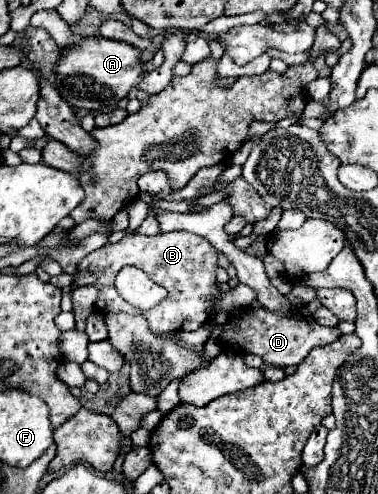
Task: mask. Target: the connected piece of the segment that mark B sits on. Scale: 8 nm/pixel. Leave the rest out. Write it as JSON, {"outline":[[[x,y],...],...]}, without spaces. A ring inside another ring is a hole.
{"outline":[[[167,232],[167,234],[129,234],[117,244],[109,244],[99,248],[83,258],[77,266],[77,274],[73,278],[75,286],[97,286],[99,298],[95,308],[101,314],[143,314],[147,318],[149,330],[155,334],[161,332],[181,332],[181,330],[197,330],[203,322],[207,322],[217,310],[207,302],[207,296],[219,294],[217,280],[217,250],[197,234],[191,232]],[[123,266],[135,266],[143,270],[155,284],[163,286],[169,294],[155,308],[141,312],[139,308],[125,302],[115,290],[115,276]]]}

